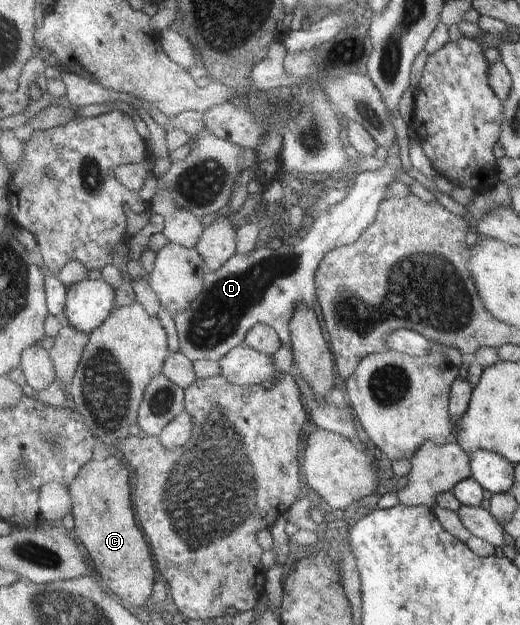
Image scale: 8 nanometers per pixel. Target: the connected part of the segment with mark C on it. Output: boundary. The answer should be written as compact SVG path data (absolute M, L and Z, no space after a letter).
M119 458L91 460L69 486L73 500L75 530L73 535L83 546L103 582L126 602L142 609L150 603L156 566L144 534L136 524L132 510L130 472Z

